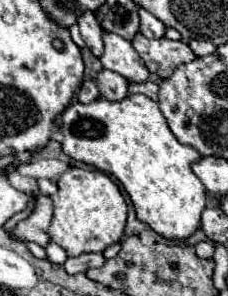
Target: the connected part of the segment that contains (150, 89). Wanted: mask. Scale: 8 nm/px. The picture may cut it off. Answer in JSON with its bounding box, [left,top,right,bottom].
[130,83,158,99]

